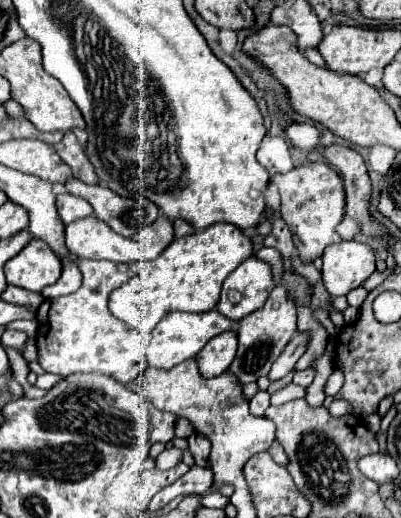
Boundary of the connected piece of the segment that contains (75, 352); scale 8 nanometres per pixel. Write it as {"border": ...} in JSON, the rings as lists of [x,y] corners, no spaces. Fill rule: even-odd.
{"border":[[[78,260],[78,266],[84,276],[82,286],[74,294],[50,298],[48,306],[42,302],[38,308],[38,364],[49,374],[70,376],[78,372],[98,372],[114,376],[119,382],[130,382],[148,368],[146,348],[150,342],[150,334],[140,334],[114,318],[108,310],[108,296],[120,284],[136,276],[138,266],[114,264],[108,260]],[[138,366],[142,368],[142,372],[136,372]]]}

